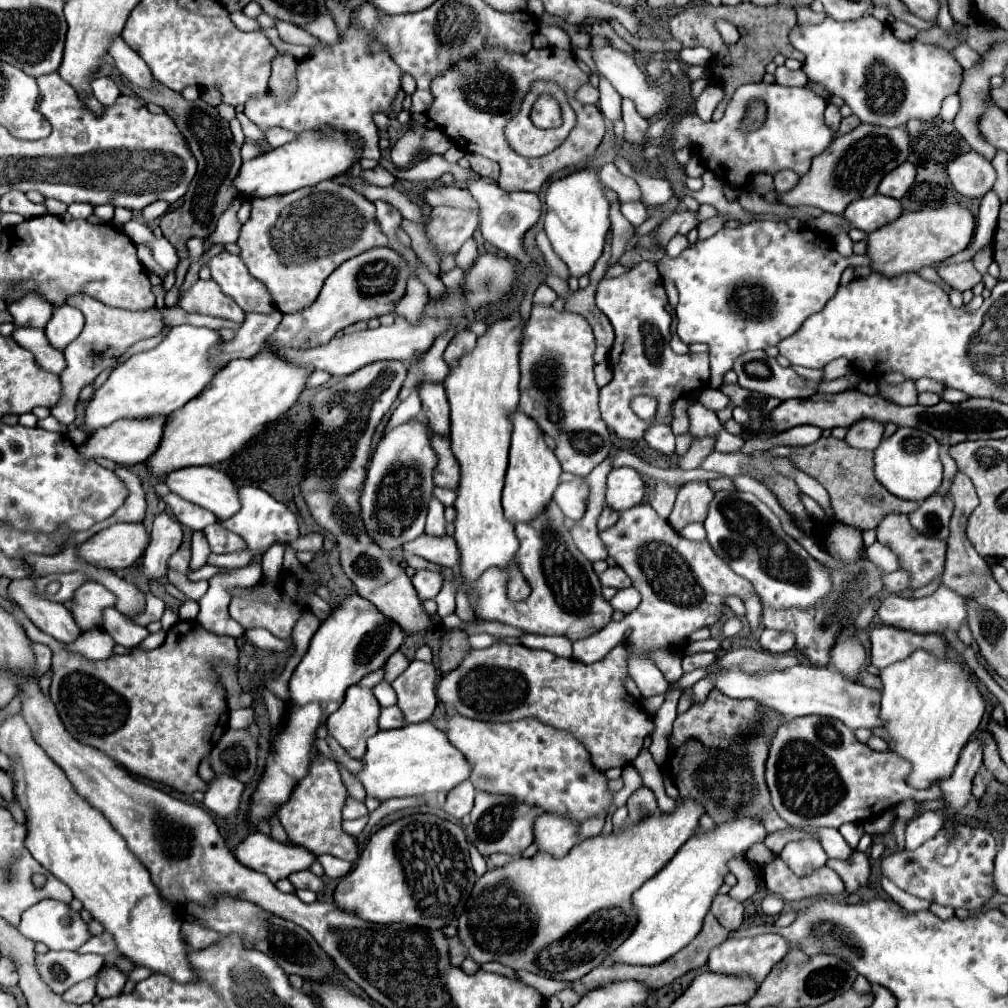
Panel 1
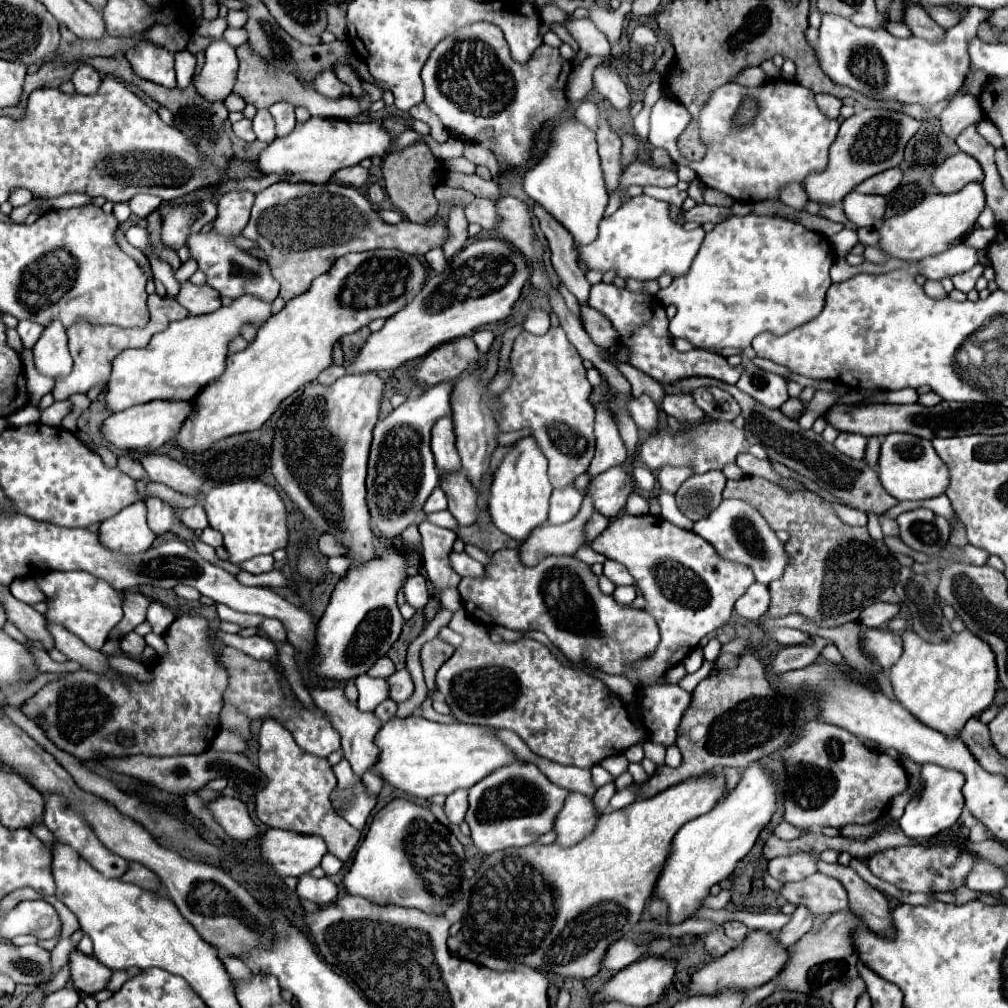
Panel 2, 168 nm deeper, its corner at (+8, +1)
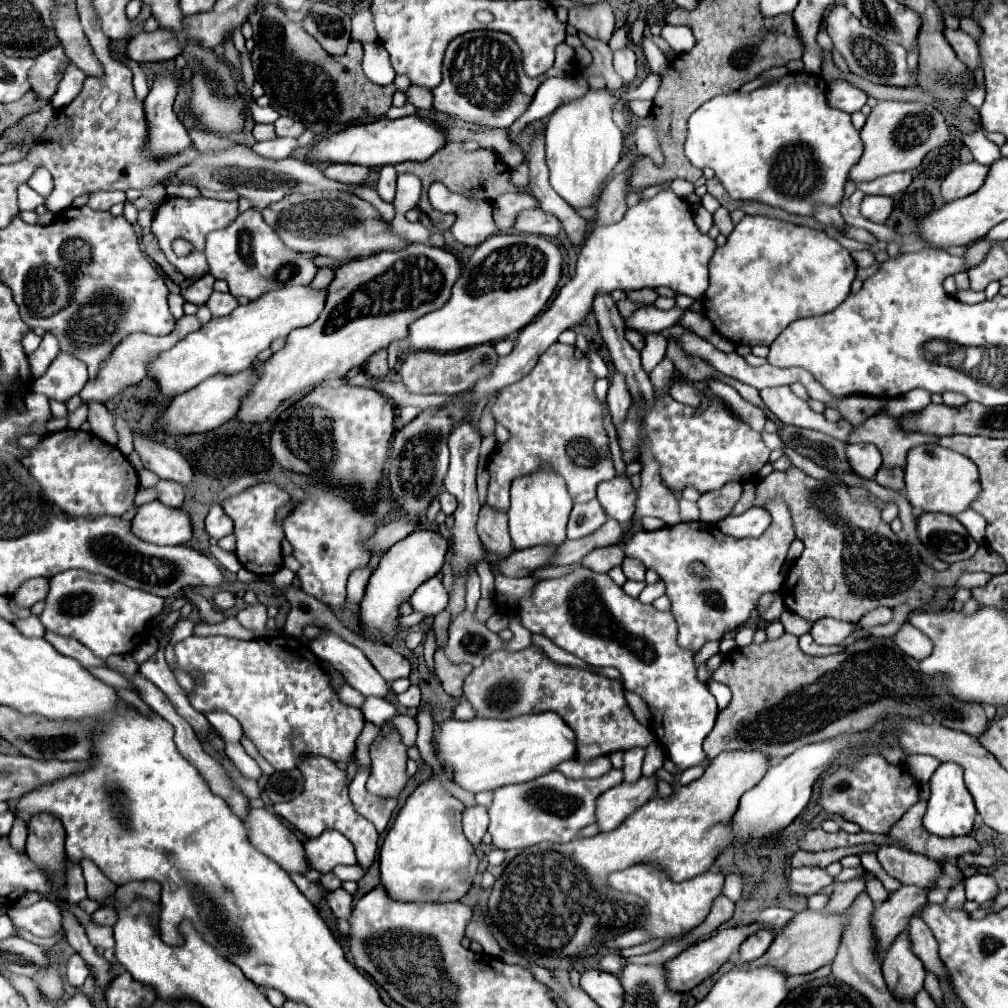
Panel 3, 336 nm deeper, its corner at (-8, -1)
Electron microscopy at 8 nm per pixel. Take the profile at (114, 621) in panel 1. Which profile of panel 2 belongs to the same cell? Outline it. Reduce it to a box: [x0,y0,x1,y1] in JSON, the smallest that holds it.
[120,631,146,659]

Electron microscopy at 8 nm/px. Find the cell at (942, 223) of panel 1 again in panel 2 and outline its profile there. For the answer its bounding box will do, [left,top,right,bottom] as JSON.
[880,183,986,261]

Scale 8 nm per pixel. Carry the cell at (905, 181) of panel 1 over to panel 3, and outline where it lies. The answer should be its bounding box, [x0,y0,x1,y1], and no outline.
[858,171,912,195]

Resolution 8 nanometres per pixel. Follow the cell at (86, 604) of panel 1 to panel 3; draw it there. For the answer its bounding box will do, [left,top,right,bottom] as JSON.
[40,569,164,659]

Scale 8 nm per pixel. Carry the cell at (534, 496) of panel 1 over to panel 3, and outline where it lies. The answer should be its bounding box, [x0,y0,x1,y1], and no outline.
[508,467,572,549]

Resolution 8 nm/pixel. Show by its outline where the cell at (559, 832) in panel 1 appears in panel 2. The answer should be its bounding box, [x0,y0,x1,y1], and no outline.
[554,793,600,847]

